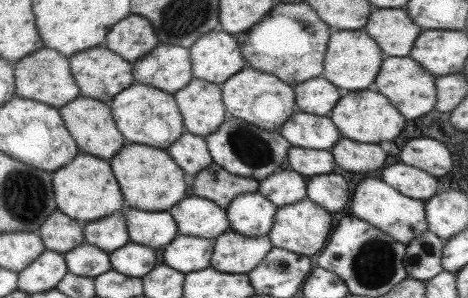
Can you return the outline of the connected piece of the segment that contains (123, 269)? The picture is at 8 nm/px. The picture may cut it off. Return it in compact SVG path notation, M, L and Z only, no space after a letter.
M127 242L123 247L112 251L108 258L111 269L120 275L137 279L152 271L157 263L155 249L133 242Z

